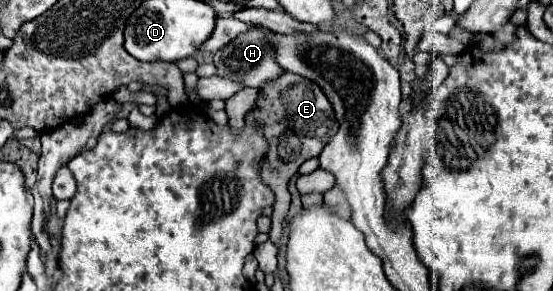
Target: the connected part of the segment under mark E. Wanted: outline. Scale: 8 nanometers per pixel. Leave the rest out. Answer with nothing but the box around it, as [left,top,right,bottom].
[254,73,338,247]

